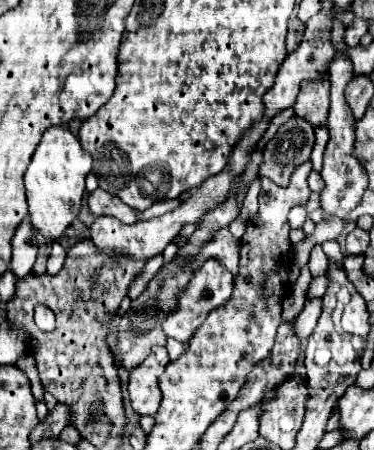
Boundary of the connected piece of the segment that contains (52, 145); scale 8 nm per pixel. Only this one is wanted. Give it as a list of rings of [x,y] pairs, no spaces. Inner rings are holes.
[[[49,127],[43,133],[43,139],[35,149],[25,173],[25,189],[31,223],[45,237],[59,239],[77,217],[81,209],[81,197],[85,193],[85,177],[91,171],[91,161],[93,157],[81,149],[69,127]]]

